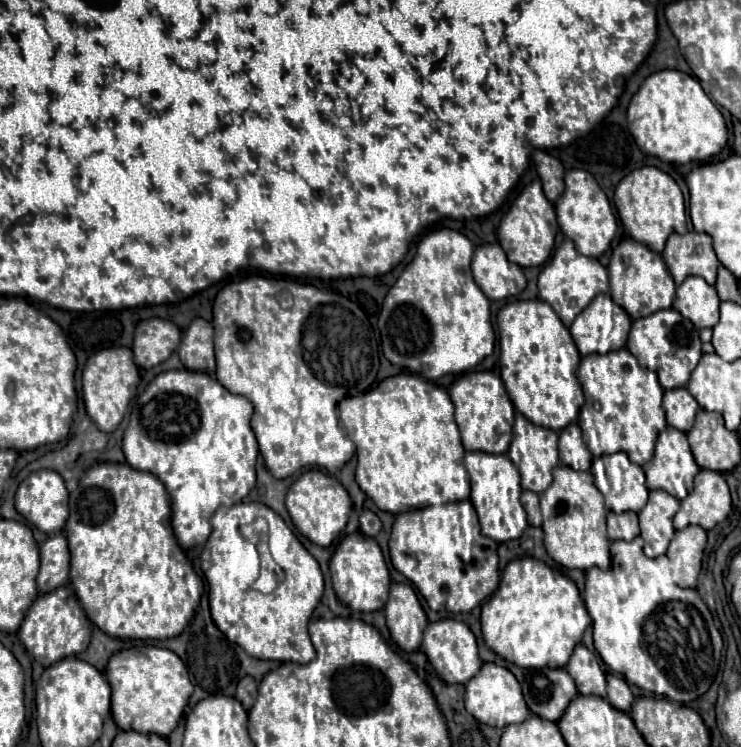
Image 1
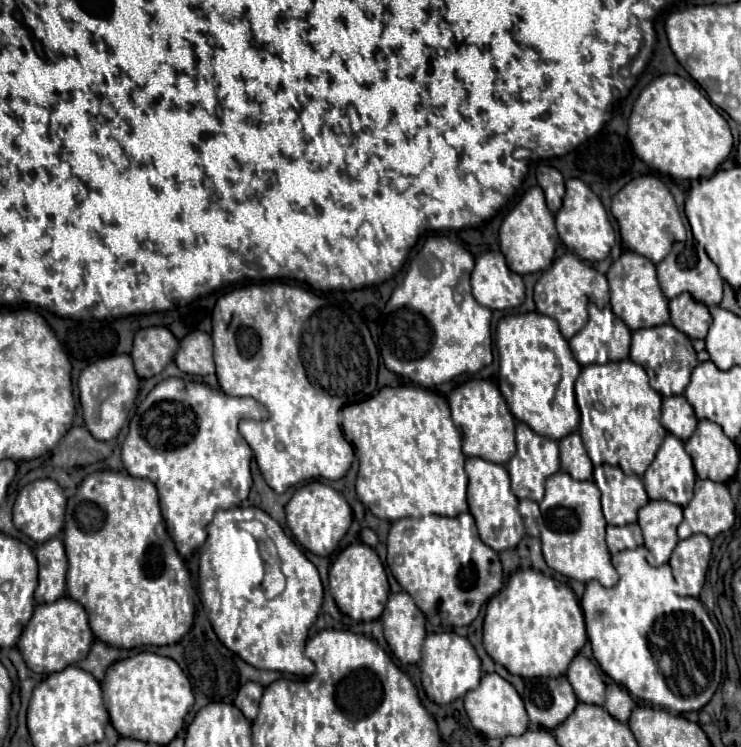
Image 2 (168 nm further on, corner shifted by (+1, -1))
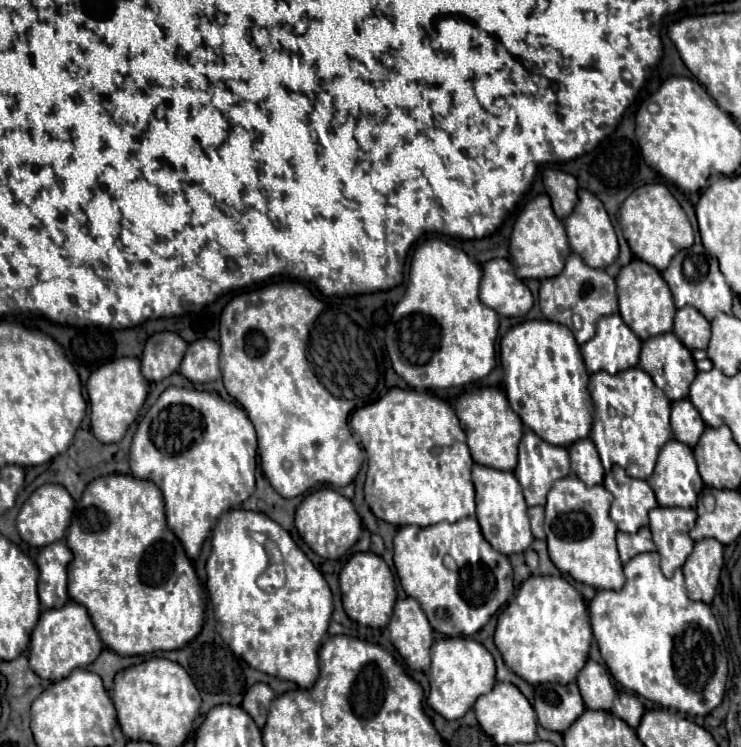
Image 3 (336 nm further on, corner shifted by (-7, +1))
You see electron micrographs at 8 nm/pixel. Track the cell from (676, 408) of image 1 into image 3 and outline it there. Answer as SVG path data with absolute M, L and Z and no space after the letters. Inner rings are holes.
M688 399L672 403L670 425L672 425L674 439L688 445L688 447L694 447L698 443L702 431L706 429L702 417L698 415L696 407Z

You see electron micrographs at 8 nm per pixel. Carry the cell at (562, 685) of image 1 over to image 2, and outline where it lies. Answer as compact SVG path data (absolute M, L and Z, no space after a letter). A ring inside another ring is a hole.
M564 675L556 679L550 677L526 679L522 701L526 705L530 723L548 731L560 725L560 721L564 721L578 705L572 685Z

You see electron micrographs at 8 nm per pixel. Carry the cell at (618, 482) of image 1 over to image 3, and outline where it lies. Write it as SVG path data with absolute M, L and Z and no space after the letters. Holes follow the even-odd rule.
M614 467L606 473L604 487L614 495L610 513L620 531L632 533L648 525L648 511L658 503L646 481L630 479L624 469Z

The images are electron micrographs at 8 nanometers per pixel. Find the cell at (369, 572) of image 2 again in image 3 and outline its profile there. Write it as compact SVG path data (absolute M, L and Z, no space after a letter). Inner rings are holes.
M370 551L354 553L346 563L346 567L340 571L340 591L344 611L352 621L372 629L388 625L388 619L392 617L392 607L396 603L396 587L394 575L380 555L374 555Z

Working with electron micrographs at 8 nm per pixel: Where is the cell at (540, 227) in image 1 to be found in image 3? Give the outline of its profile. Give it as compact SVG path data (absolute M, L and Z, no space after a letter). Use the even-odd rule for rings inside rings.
M548 195L534 197L518 215L514 229L512 229L512 237L510 237L510 255L512 255L512 265L516 271L516 277L542 281L552 275L560 275L568 253L570 253L570 245L566 239L564 225L554 215Z

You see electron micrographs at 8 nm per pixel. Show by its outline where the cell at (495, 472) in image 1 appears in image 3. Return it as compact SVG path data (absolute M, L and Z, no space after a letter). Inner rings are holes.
M484 465L472 467L472 483L476 489L476 519L480 523L484 539L502 555L524 553L534 537L530 533L530 519L526 515L528 505L520 491L520 483L516 481L514 473L498 471Z

